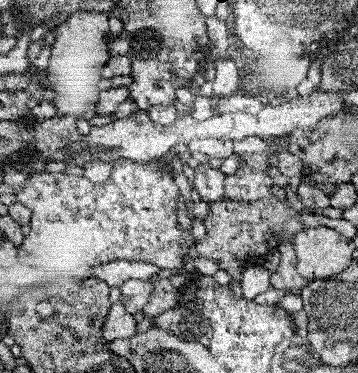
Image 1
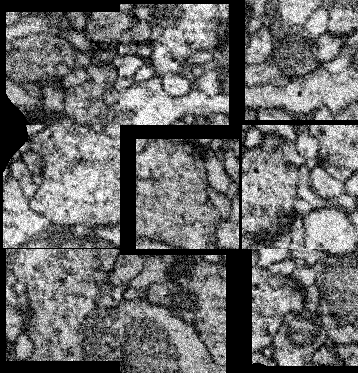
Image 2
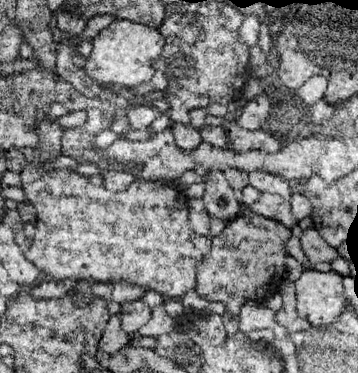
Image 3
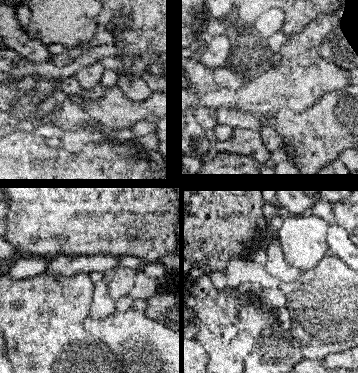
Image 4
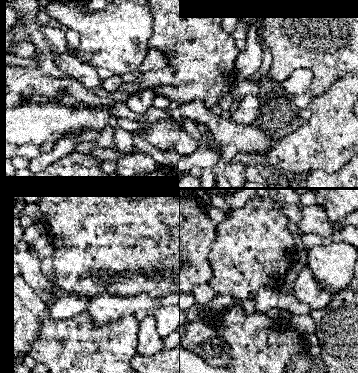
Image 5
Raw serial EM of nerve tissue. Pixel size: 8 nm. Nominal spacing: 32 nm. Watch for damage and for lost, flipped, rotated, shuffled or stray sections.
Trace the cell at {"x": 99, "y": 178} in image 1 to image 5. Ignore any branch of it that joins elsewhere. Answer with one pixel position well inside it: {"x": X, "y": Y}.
{"x": 127, "y": 166}

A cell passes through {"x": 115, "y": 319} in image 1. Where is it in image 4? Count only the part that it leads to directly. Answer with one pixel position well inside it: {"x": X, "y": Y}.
{"x": 103, "y": 307}

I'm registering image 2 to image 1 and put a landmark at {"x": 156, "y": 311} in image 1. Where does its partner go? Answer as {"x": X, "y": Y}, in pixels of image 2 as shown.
{"x": 144, "y": 282}

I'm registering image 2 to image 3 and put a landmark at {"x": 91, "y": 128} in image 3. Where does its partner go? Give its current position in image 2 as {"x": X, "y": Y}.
{"x": 95, "y": 87}

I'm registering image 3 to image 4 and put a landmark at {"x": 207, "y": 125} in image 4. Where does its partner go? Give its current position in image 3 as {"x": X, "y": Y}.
{"x": 237, "y": 184}

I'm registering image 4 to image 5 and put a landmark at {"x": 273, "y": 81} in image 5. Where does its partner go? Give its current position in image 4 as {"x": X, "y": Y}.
{"x": 243, "y": 22}

